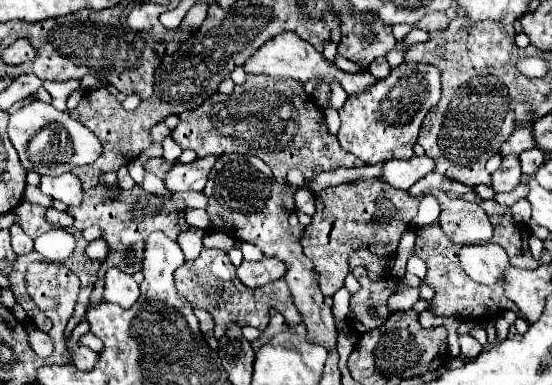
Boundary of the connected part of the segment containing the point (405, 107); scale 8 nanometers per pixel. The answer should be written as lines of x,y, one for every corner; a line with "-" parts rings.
404,63
400,67
394,67
386,79
376,81
372,87
368,87
364,93
350,95
344,103
340,113
340,129
336,133
338,143
344,151
356,155
358,159
374,165
380,161
390,159
410,159
414,155
412,147
416,143
420,125
426,117
426,113
436,107
440,101
440,69
436,69
430,63

